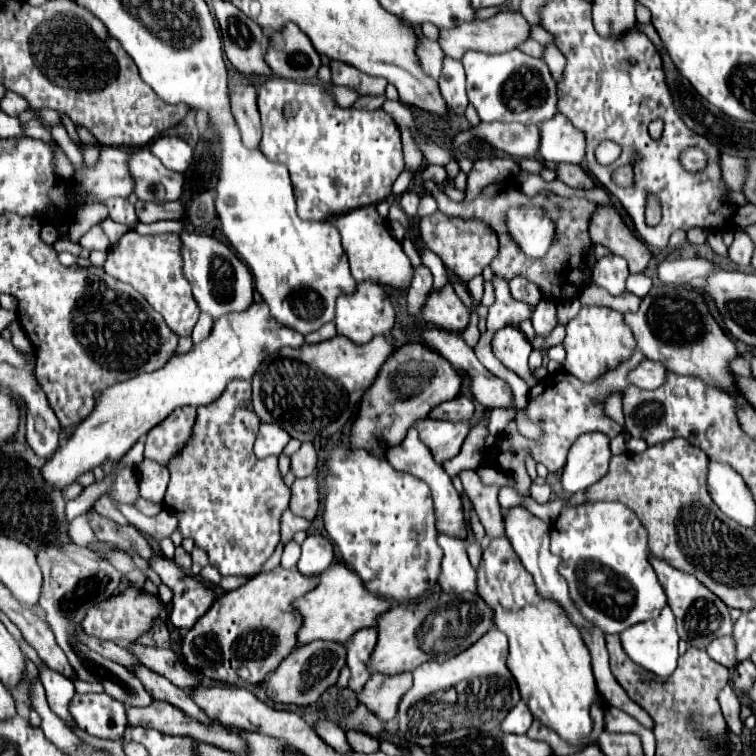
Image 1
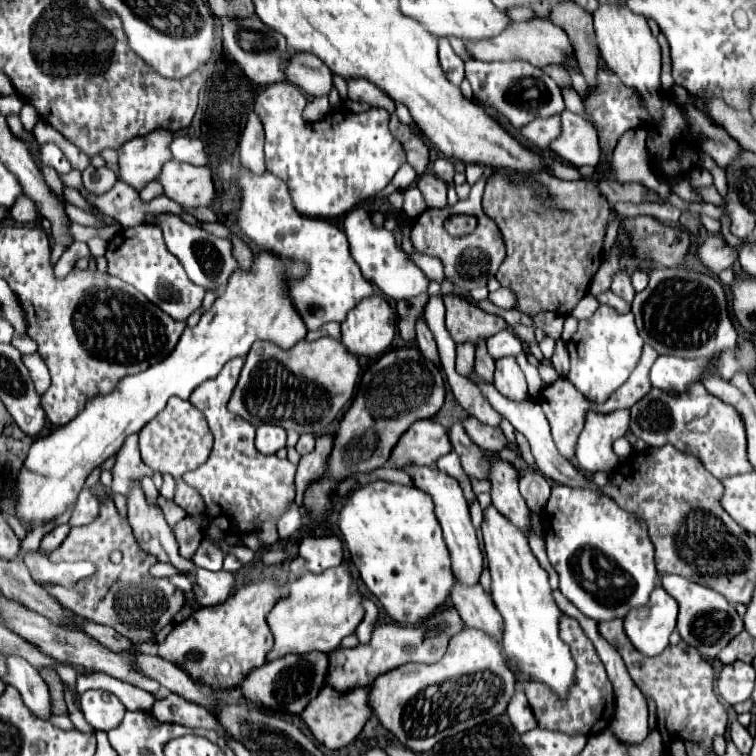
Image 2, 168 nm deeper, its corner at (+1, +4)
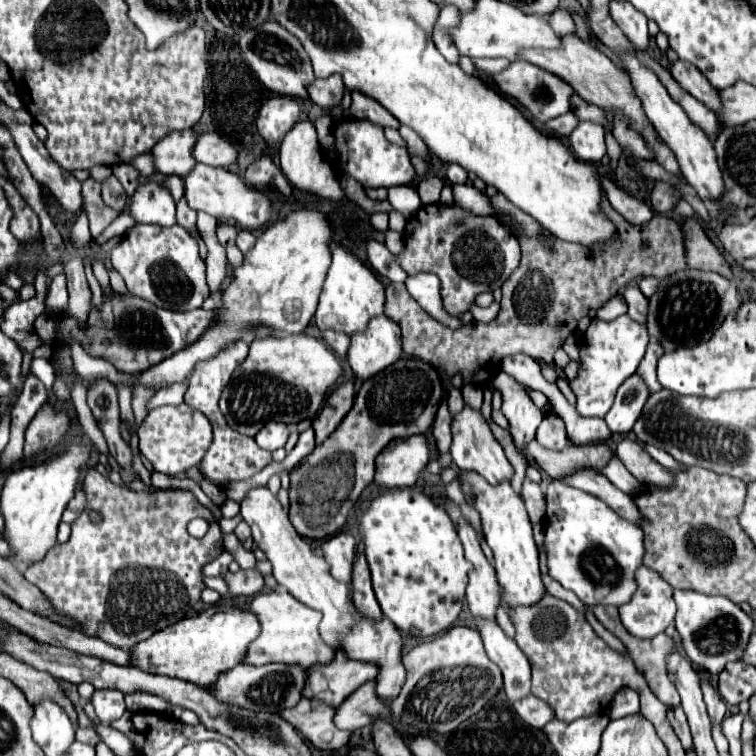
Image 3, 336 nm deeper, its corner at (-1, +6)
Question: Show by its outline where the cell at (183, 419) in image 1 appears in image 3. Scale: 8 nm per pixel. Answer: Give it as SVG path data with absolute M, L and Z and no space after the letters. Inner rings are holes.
M187 404L161 406L153 408L147 414L143 424L137 428L137 436L139 436L139 450L151 460L153 468L157 472L167 474L187 470L203 460L211 444L211 424L205 414L189 408Z

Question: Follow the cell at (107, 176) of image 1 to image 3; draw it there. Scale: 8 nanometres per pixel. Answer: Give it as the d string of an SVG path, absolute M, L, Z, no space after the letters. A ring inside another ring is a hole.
M181 130L181 132L169 132L163 140L159 140L153 146L155 166L161 174L177 174L187 176L193 170L193 144L197 142L195 130Z

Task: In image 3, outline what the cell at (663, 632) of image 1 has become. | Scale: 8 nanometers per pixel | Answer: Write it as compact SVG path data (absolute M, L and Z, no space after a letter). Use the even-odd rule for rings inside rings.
M641 566L637 570L637 590L633 594L633 598L623 604L619 608L619 616L621 616L621 622L623 626L633 634L633 636L639 636L639 638L653 638L661 632L665 632L665 628L673 622L675 618L675 600L673 600L673 588L669 582L665 582L657 572L653 572L651 568L645 568Z

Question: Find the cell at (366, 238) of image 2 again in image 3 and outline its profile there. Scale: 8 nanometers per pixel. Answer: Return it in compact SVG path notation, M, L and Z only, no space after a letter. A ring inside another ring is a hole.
M417 274L417 276L409 276L405 282L409 294L419 302L419 306L429 312L435 320L439 320L441 324L457 330L463 326L463 322L459 318L449 316L443 310L441 304L441 288L439 288L439 280L435 274Z

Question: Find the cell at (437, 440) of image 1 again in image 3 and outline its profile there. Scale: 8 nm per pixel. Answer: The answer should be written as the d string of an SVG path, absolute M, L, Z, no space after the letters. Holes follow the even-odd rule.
M423 434L389 442L377 456L373 482L383 488L409 488L429 462L429 446Z

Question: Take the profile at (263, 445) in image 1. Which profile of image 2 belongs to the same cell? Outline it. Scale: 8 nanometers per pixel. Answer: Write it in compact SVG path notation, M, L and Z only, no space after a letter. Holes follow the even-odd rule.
M263 424L257 428L257 438L255 438L255 446L261 454L275 454L277 450L285 448L285 430L279 426L271 426L271 424Z

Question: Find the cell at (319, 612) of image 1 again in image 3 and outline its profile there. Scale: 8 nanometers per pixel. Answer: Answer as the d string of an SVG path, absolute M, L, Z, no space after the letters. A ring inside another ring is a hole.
M267 590L257 594L249 610L257 616L261 634L257 640L253 640L253 644L249 644L243 660L245 664L263 666L269 662L283 662L309 668L313 664L327 664L329 660L333 660L335 650L327 646L319 636L319 614L295 600L287 590Z

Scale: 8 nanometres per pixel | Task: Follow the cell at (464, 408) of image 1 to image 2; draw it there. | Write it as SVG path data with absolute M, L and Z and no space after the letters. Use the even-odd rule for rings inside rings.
M467 416L461 420L463 422L463 428L467 430L469 438L481 448L481 450L493 450L493 452L499 452L507 446L507 438L505 434L501 432L501 428L493 428L493 426L487 426L483 422L479 422L477 418L473 416Z

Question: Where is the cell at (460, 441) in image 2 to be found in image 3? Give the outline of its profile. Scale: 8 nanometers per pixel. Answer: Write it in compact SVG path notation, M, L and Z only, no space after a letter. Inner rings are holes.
M449 388L449 410L451 410L451 414L455 414L455 412L459 412L463 406L463 400L461 400L463 396L461 396L461 390L459 388Z

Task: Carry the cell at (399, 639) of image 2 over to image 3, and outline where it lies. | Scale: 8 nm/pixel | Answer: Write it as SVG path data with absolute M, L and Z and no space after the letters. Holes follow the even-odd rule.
M337 652L329 664L315 664L307 670L303 696L311 700L321 700L337 708L359 686L375 680L377 674L379 672L375 664L357 662L347 658L343 652Z

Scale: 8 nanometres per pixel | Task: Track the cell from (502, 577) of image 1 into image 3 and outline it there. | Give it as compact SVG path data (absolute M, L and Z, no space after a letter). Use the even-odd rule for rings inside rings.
M463 470L457 474L457 482L461 484L461 492L465 500L473 502L475 510L481 514L481 526L485 532L485 540L495 556L497 580L503 586L503 604L507 606L531 606L541 600L545 594L545 586L541 582L539 572L539 552L533 540L531 522L527 510L523 506L521 496L511 488L511 484L487 484L487 480L477 474Z

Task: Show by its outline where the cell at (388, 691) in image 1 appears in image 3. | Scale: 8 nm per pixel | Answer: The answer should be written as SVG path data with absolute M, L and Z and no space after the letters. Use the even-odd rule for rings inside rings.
M301 698L295 708L281 710L281 718L289 720L297 732L307 738L319 750L339 750L349 742L349 732L335 728L335 708L319 702Z

